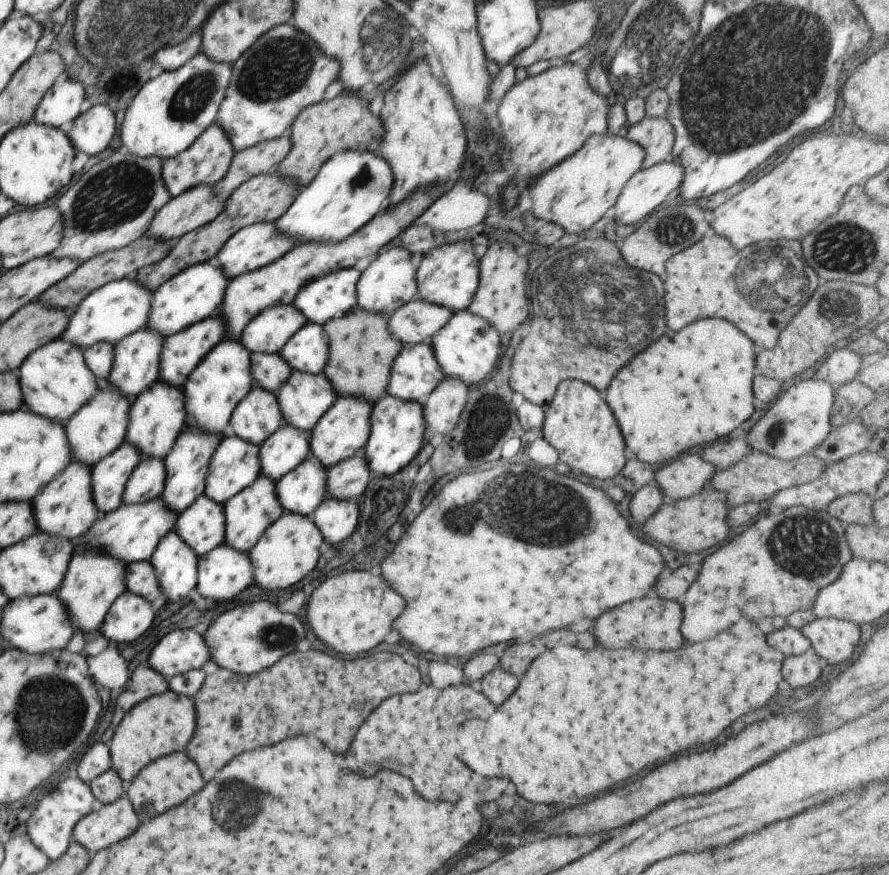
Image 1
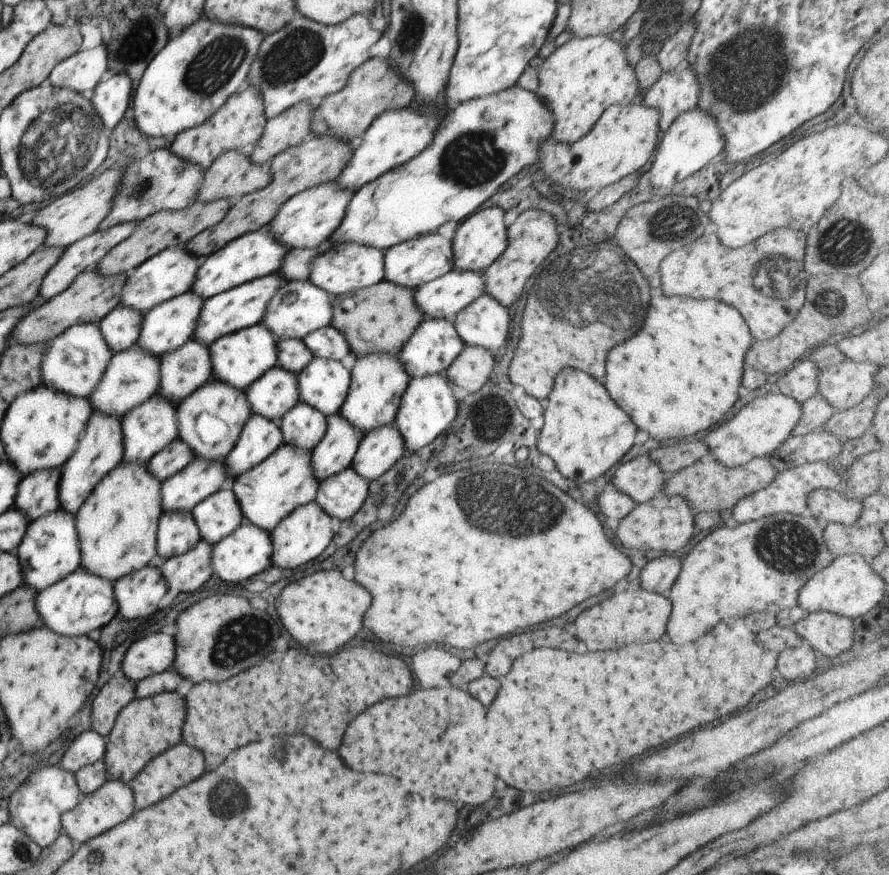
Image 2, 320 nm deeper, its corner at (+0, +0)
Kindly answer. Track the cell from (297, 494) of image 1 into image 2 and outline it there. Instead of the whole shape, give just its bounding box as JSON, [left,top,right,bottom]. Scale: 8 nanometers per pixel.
[310,413,363,483]

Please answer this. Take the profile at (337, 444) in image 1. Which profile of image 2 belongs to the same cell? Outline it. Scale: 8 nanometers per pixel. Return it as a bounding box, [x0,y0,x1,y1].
[339,354,410,435]

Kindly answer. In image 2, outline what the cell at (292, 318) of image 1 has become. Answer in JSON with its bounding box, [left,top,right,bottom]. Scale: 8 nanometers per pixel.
[262,279,333,340]

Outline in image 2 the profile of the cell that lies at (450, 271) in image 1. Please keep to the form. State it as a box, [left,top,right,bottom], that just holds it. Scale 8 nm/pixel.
[452,206,508,272]

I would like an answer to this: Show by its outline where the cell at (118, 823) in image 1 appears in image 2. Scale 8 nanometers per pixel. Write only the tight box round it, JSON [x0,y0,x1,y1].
[61,778,135,845]

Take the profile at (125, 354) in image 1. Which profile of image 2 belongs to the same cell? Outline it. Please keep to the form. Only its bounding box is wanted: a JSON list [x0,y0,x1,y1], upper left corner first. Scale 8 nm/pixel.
[136,291,204,358]

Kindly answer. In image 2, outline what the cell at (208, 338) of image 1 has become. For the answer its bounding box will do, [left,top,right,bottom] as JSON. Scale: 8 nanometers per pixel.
[191,273,284,346]

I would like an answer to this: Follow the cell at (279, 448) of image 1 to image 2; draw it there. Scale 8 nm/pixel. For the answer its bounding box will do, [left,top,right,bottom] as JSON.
[278,401,327,452]

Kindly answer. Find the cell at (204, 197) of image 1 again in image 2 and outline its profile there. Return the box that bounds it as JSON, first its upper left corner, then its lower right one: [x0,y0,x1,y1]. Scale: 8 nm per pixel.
[196,152,270,202]

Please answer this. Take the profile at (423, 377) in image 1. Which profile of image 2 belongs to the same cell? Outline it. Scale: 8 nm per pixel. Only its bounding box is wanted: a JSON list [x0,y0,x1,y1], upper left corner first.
[398,318,465,379]

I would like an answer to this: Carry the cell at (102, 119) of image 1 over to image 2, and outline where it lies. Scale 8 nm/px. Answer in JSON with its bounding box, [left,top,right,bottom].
[92,74,130,128]

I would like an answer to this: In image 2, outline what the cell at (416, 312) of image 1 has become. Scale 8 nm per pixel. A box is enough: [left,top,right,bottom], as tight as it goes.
[414,270,484,323]

